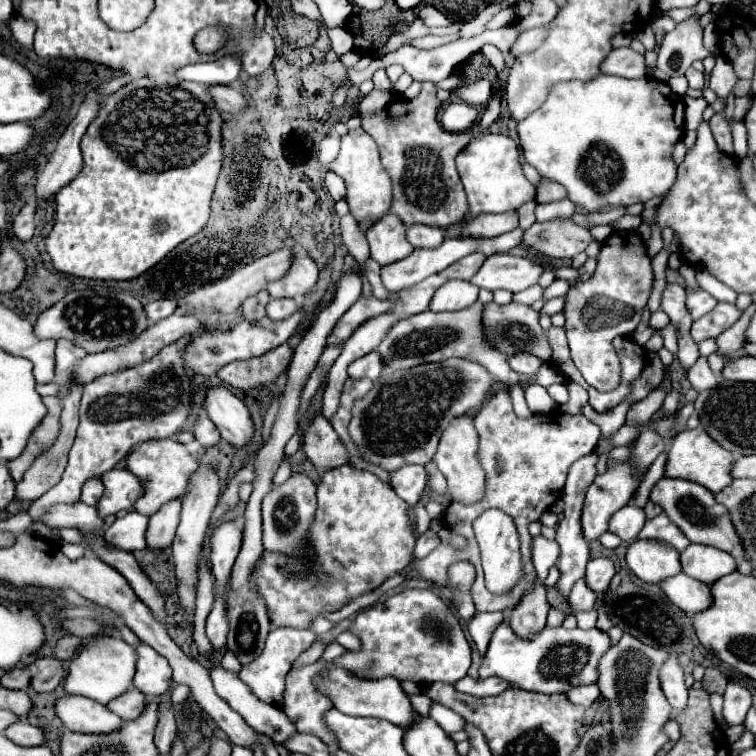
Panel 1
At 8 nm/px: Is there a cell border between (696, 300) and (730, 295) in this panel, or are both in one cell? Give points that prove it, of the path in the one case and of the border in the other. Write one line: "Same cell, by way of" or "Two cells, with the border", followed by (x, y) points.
Two cells, with the border (696, 269), (699, 286), (709, 292), (715, 300), (718, 300), (718, 303)

